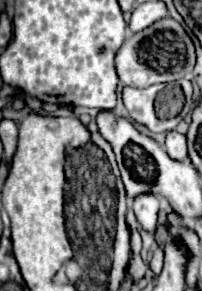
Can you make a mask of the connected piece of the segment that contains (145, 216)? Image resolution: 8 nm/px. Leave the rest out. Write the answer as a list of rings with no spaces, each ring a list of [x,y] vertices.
[[[136,196],[134,198],[136,220],[150,234],[154,234],[158,228],[158,212],[160,212],[160,202],[156,196]]]

